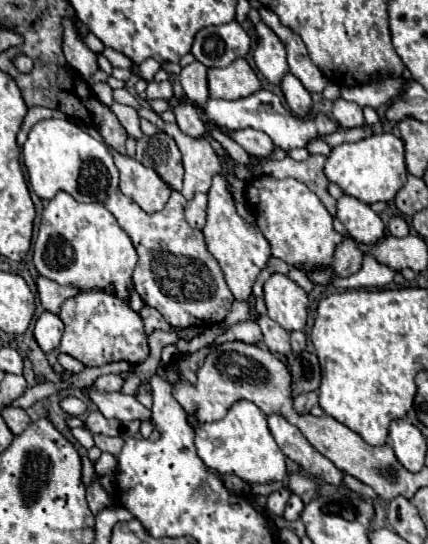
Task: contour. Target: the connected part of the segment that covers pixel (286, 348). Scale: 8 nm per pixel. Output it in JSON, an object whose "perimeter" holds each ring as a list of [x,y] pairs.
{"perimeter":[[[260,316],[258,324],[262,328],[264,344],[268,346],[268,350],[272,354],[284,354],[284,356],[288,356],[290,354],[290,342],[288,342],[290,334],[280,324],[276,324],[272,318],[268,318],[268,316]]]}

